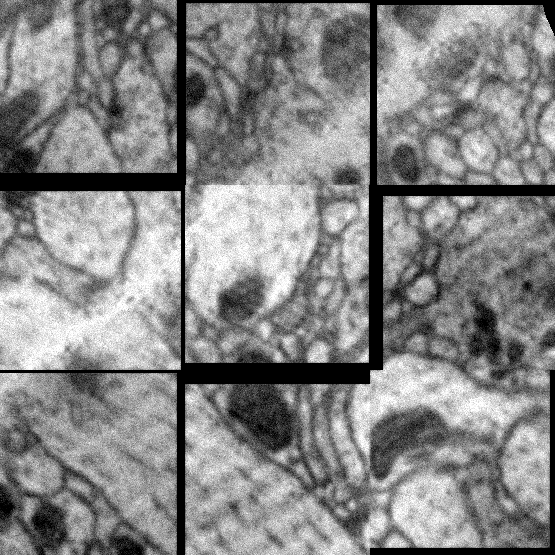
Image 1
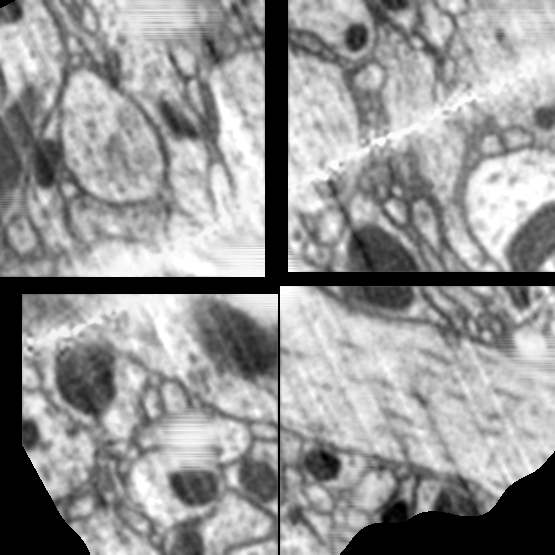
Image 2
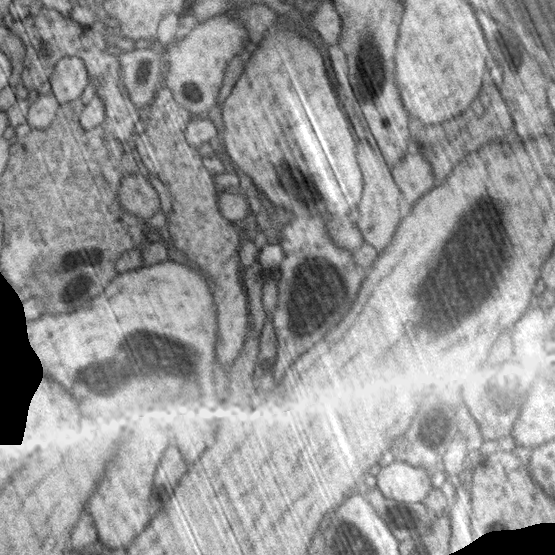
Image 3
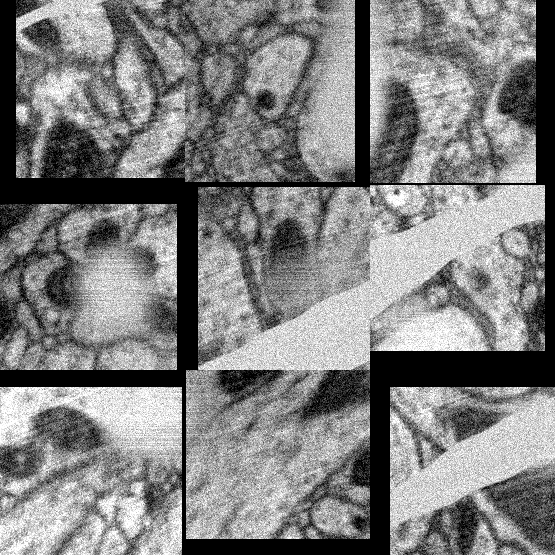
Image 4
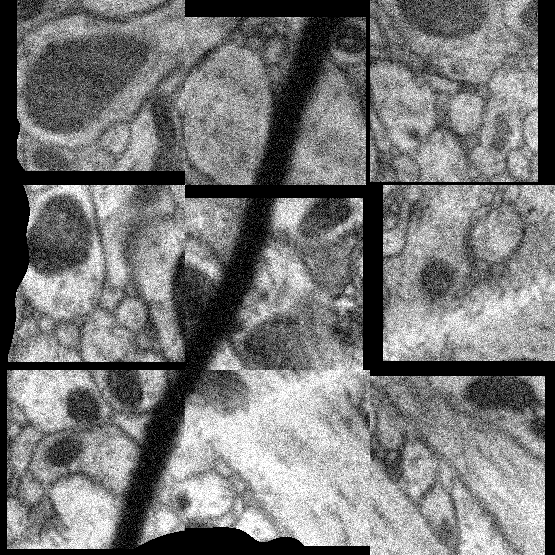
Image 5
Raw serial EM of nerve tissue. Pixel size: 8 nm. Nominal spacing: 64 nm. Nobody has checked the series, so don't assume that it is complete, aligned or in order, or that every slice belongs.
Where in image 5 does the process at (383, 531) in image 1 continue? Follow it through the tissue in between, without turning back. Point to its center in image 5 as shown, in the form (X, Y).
(420, 473)

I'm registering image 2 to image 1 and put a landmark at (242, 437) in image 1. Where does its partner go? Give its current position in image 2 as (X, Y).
(370, 309)

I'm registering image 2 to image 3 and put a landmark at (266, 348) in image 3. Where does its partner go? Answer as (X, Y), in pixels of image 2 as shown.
(438, 298)

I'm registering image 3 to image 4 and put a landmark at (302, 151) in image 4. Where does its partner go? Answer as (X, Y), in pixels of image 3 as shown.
(228, 141)

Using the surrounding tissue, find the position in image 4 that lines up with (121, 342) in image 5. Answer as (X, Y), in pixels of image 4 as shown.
(465, 174)

